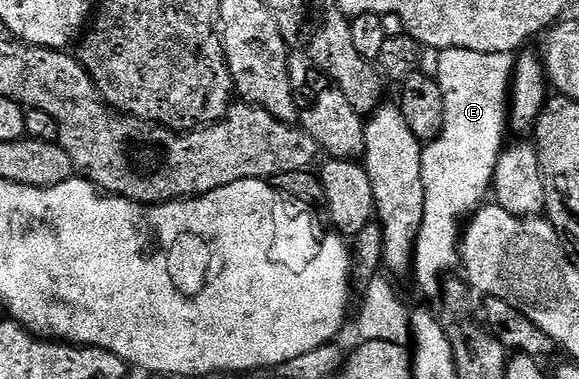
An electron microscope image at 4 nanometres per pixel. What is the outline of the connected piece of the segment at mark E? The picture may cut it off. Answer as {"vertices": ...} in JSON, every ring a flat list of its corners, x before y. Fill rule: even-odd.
{"vertices":[[424,48,422,72,436,78,445,99,446,122,442,133,435,141,424,146,422,155,422,182,425,183,425,215,421,231,415,241,415,255,412,261,412,274,420,291,427,297,438,298,442,294,443,276,450,274,455,265,460,264,462,226,459,216,474,214,486,200,494,184,496,165,505,148,505,133,509,131,510,87,513,83,517,62,512,53,477,52,465,48,442,50]]}

